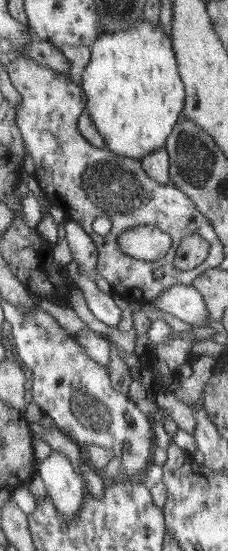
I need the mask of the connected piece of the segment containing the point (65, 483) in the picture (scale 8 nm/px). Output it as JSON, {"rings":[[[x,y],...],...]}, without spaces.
{"rings":[[[51,450],[51,454],[40,461],[38,468],[51,503],[66,522],[74,522],[83,505],[85,491],[84,481],[69,457],[63,452]]]}

